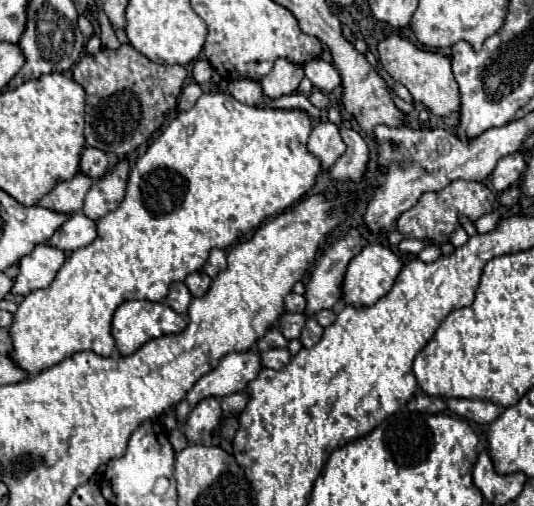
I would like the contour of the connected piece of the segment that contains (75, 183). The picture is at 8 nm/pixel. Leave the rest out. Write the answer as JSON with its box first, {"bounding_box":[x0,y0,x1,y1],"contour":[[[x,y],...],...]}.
{"bounding_box":[38,174,92,214],"contour":[[[76,174],[72,180],[60,182],[50,194],[42,196],[38,200],[38,206],[42,208],[50,208],[54,212],[62,212],[62,214],[74,214],[80,212],[84,206],[84,198],[86,192],[92,186],[92,178],[88,178],[86,174]]]}

